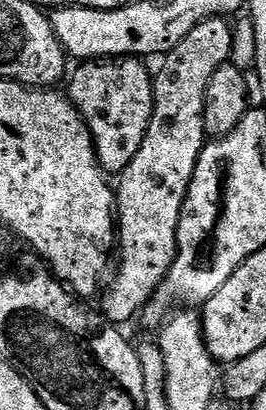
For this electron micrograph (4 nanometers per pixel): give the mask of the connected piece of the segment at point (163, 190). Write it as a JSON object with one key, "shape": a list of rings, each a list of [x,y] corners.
{"shape":[[[212,18],[210,20],[203,20],[197,26],[193,26],[193,30],[189,31],[189,34],[185,35],[185,38],[181,40],[173,49],[172,52],[164,55],[161,62],[163,65],[159,68],[159,73],[154,73],[153,79],[155,82],[155,109],[153,110],[153,118],[149,122],[147,127],[147,133],[145,134],[145,142],[141,142],[141,150],[137,150],[137,154],[133,154],[133,162],[129,162],[129,166],[126,170],[118,177],[119,188],[114,189],[115,193],[115,207],[117,209],[117,244],[121,251],[117,256],[117,264],[119,260],[119,277],[112,282],[111,285],[106,285],[105,291],[102,293],[103,296],[103,312],[107,315],[106,319],[110,323],[116,326],[124,326],[131,319],[138,317],[142,313],[143,308],[146,306],[148,301],[151,300],[151,293],[159,287],[159,282],[167,276],[168,270],[171,268],[175,261],[175,251],[179,248],[177,246],[177,230],[179,229],[179,223],[181,222],[181,210],[183,209],[183,203],[185,202],[185,194],[189,190],[189,182],[193,178],[193,170],[197,166],[197,158],[203,153],[203,146],[205,141],[208,139],[208,134],[203,129],[203,111],[205,110],[205,98],[207,97],[207,87],[209,86],[209,78],[213,78],[213,74],[217,74],[217,70],[223,64],[228,63],[231,59],[232,48],[234,46],[234,34],[233,28],[226,19],[223,18]]]}

